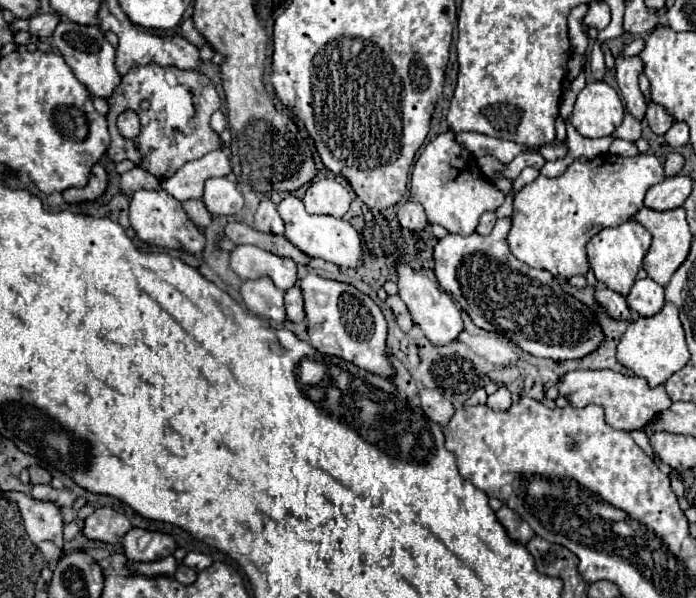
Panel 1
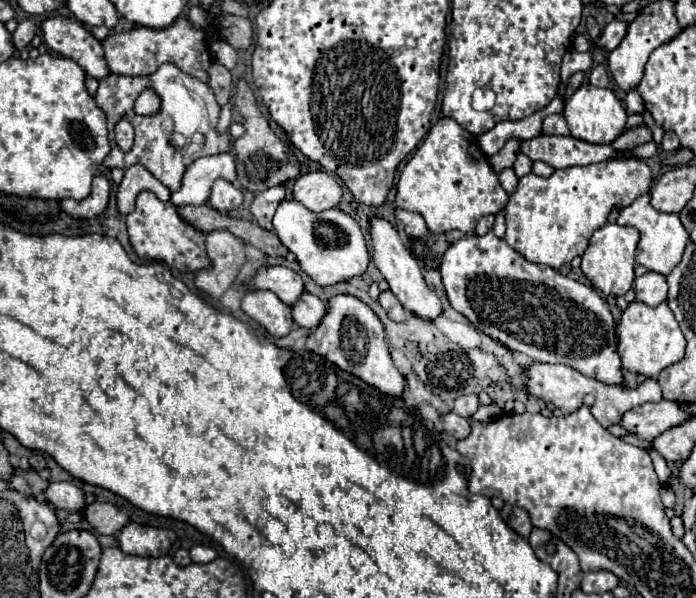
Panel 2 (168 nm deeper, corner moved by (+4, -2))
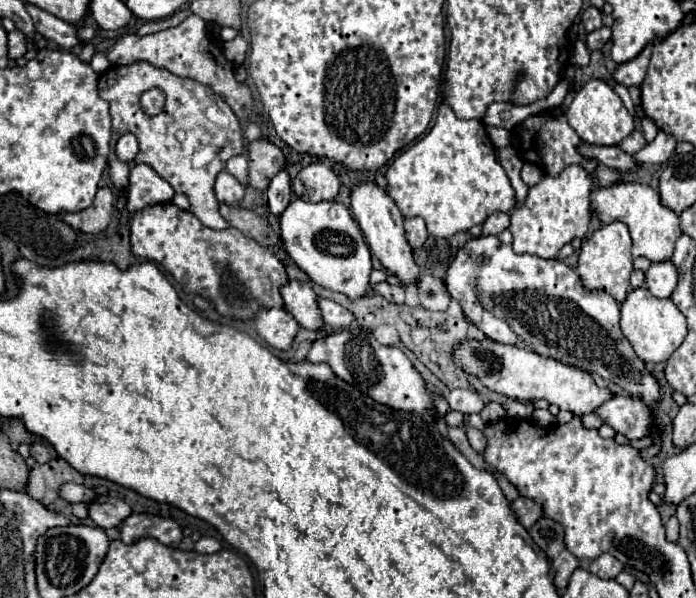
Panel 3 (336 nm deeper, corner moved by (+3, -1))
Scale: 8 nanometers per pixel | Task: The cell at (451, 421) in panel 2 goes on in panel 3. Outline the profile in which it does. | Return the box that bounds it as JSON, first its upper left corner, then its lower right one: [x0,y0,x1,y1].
[463,421,485,453]

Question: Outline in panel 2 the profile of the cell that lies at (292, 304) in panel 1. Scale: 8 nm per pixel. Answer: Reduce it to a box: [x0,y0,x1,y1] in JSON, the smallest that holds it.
[292,292,326,330]

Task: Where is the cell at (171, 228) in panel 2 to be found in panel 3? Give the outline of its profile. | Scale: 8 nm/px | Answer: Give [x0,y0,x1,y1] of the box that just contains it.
[131,203,287,319]

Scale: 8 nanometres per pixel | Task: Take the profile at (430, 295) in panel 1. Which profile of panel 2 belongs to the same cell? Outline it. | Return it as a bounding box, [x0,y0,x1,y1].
[370,216,442,320]

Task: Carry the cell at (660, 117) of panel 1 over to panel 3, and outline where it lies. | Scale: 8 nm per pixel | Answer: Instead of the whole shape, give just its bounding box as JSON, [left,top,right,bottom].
[619,129,647,155]

